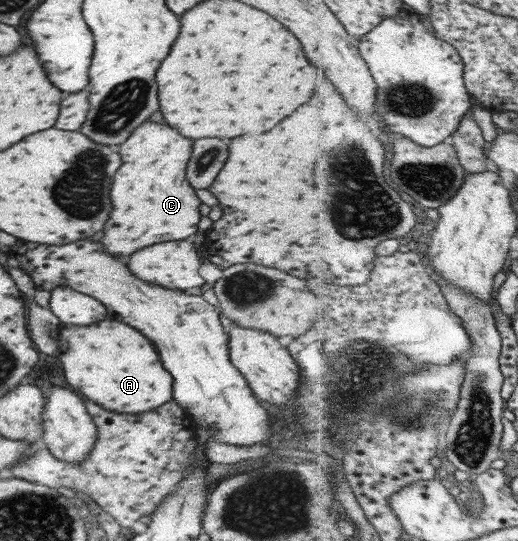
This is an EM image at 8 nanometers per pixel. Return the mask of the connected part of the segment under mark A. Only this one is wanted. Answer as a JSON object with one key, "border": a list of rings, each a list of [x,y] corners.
{"border":[[[99,321],[91,327],[59,325],[59,362],[67,383],[77,394],[105,411],[113,413],[145,413],[171,399],[171,375],[161,367],[151,343],[117,321]]]}

